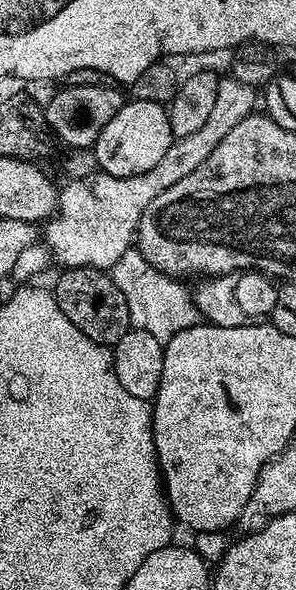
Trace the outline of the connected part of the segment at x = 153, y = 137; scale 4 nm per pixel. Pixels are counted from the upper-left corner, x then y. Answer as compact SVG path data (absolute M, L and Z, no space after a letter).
M133 97L123 105L123 109L119 109L119 113L115 113L115 117L111 117L111 121L107 121L92 149L97 155L97 166L104 174L135 177L155 169L173 141L168 110L155 101Z

